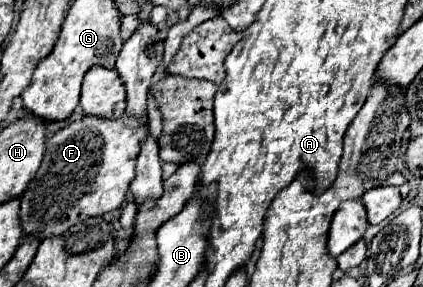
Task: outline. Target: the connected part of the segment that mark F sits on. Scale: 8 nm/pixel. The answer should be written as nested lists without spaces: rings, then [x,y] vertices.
[[[125,114],[117,120],[83,116],[55,132],[47,140],[41,168],[21,196],[19,218],[23,232],[45,240],[61,236],[77,222],[117,210],[135,178],[139,144],[145,132],[147,128],[139,120]]]

